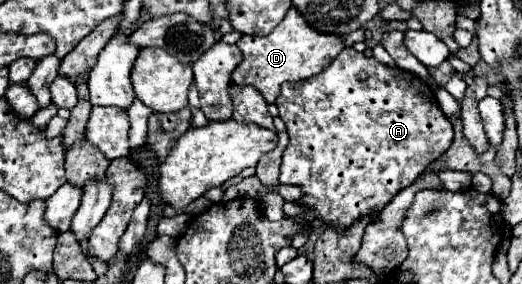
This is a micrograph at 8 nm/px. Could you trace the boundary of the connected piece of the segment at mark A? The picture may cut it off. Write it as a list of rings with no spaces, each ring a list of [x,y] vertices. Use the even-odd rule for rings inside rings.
[[[344,48],[320,74],[310,76],[300,82],[282,84],[280,94],[276,98],[276,106],[280,110],[280,118],[286,122],[286,130],[290,136],[290,144],[282,154],[280,182],[282,184],[300,184],[304,190],[304,198],[300,204],[312,206],[316,210],[316,216],[328,224],[352,224],[354,220],[358,220],[358,216],[364,216],[366,212],[370,212],[370,208],[384,208],[394,198],[394,192],[410,186],[430,162],[434,162],[438,156],[442,156],[450,148],[452,138],[454,138],[452,124],[450,124],[450,120],[446,120],[446,116],[442,116],[442,110],[438,108],[438,102],[434,100],[434,92],[430,90],[430,86],[426,86],[420,78],[412,78],[410,74],[406,74],[398,68],[390,68],[390,66],[376,62],[374,58],[366,58],[362,52],[356,52],[354,48]],[[360,72],[366,74],[364,80],[360,80]]]

